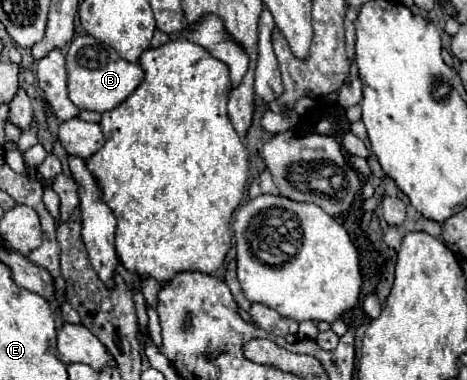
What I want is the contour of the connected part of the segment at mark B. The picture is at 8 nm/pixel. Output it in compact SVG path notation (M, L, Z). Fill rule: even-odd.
M78 36L72 40L66 54L66 70L68 70L68 96L80 110L108 112L116 108L122 100L126 100L144 80L144 70L140 64L132 64L118 56L118 52L96 40L94 36Z

